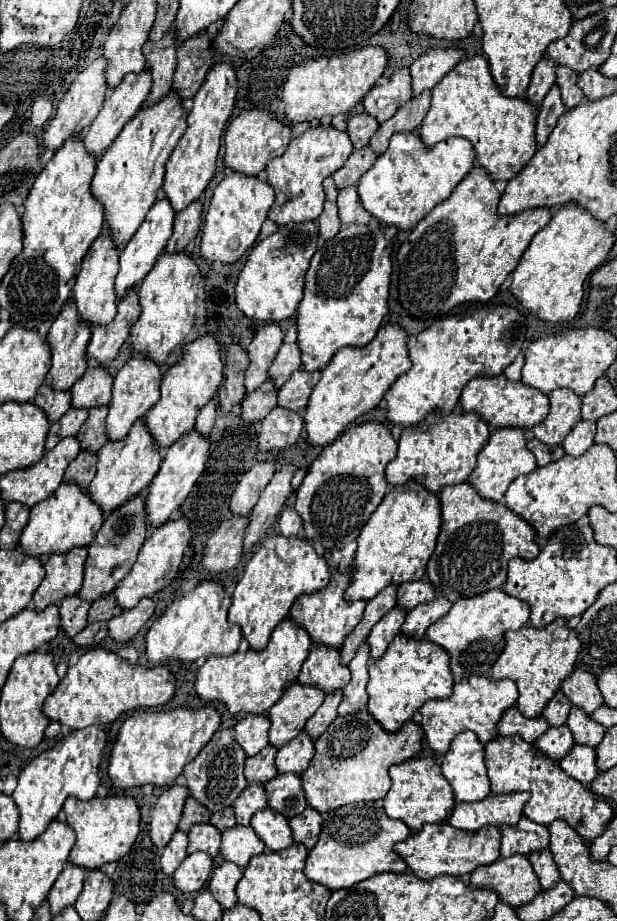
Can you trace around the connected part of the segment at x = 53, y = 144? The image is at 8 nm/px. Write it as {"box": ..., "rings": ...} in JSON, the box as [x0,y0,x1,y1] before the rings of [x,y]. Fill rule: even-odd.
{"box":[41,56,105,152],"rings":[[[103,56],[93,60],[79,76],[77,80],[71,84],[71,88],[67,90],[67,94],[63,96],[63,100],[59,102],[57,106],[57,114],[55,118],[49,122],[45,134],[43,134],[43,142],[41,146],[45,150],[51,150],[51,152],[57,152],[69,138],[75,138],[75,136],[81,136],[89,126],[91,122],[95,120],[95,116],[99,114],[101,110],[101,104],[105,100],[105,84],[103,84]]]}

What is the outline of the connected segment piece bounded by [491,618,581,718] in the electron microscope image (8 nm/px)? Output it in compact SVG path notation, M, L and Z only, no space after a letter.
M559 618L537 630L531 626L523 626L519 630L505 634L505 650L493 664L493 680L513 680L519 688L517 708L523 716L535 718L547 706L547 702L555 696L561 682L571 676L577 652L579 652L579 638L575 630L567 628L567 620Z

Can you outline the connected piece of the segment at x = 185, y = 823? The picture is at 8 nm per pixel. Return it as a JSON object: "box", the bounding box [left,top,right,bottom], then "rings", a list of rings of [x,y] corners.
{"box":[179,800,209,832],"rings":[[[187,800],[185,802],[185,808],[183,808],[183,816],[181,816],[181,822],[179,822],[179,830],[183,832],[189,832],[189,828],[193,824],[205,824],[209,822],[209,812],[197,804],[197,800]]]}

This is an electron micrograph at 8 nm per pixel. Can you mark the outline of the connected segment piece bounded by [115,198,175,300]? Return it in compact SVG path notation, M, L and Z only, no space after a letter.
M161 198L153 204L153 208L149 210L147 218L143 220L143 224L139 226L139 230L135 232L135 236L131 238L131 242L127 244L127 248L119 254L119 274L117 274L117 280L115 280L115 294L117 294L117 300L123 300L127 290L131 288L139 288L139 284L145 280L145 276L151 272L151 268L155 266L159 254L165 250L165 244L173 232L173 218L175 218L175 212L169 204L167 198Z

